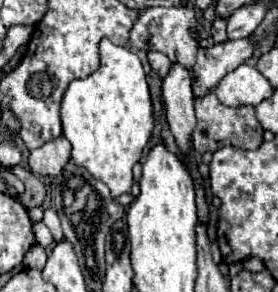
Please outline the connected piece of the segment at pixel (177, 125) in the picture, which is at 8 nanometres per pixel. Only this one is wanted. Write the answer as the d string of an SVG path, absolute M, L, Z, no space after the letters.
M172 64L168 76L162 82L162 96L164 96L168 126L176 138L182 156L186 156L190 148L188 138L196 124L194 106L192 106L194 92L192 92L192 80L188 70L184 70L180 64Z

